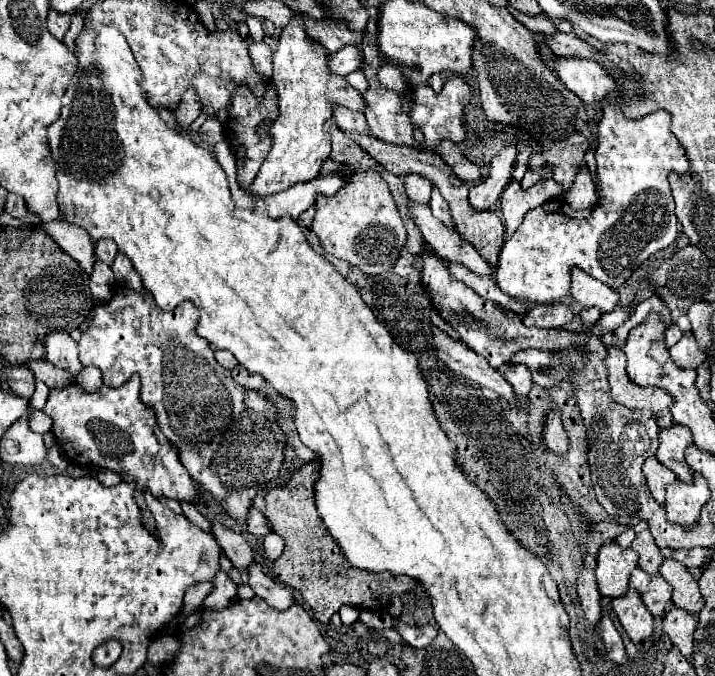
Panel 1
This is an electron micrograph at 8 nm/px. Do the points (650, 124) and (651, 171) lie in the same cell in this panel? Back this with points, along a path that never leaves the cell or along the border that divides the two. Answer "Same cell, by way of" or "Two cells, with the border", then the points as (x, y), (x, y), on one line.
Same cell, by way of (642, 148), (650, 177)

